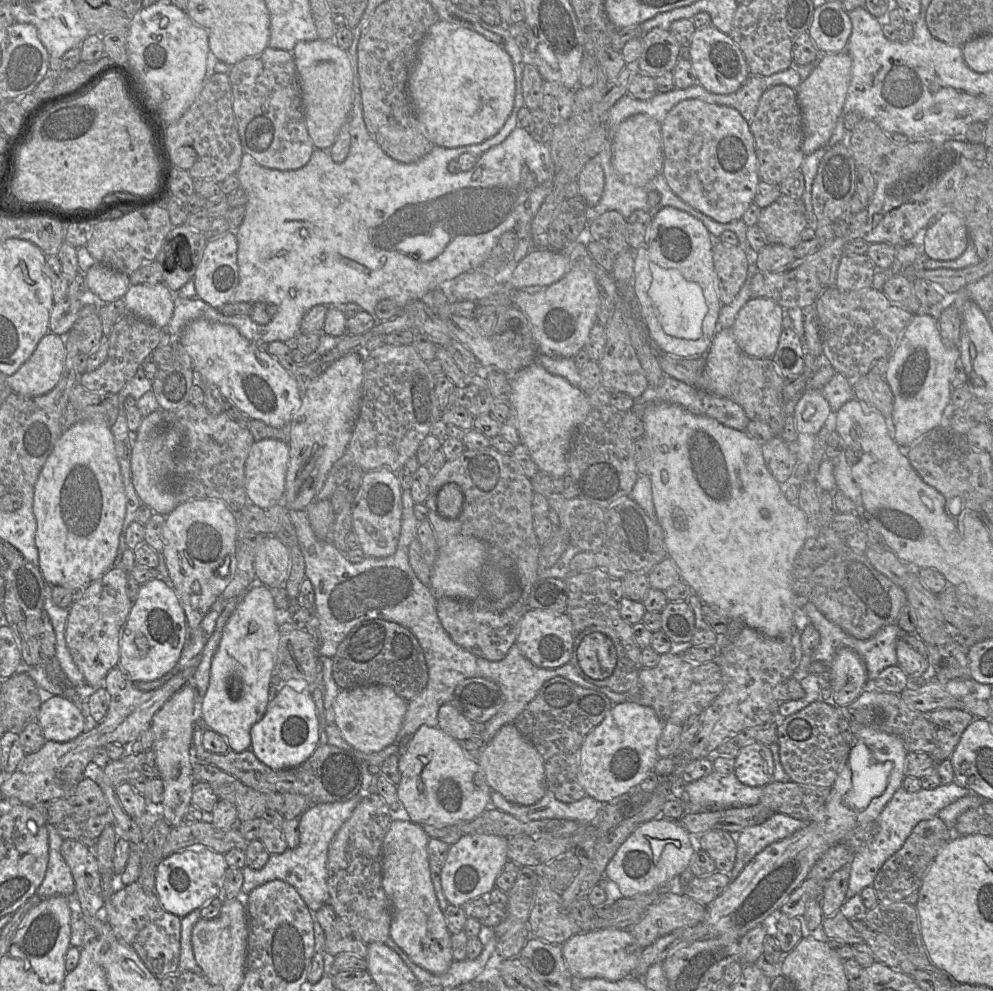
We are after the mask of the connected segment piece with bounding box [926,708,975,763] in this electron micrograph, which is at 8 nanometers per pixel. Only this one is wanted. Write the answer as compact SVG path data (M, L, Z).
M940 708L926 714L936 740L936 748L930 754L936 763L949 759L962 733L975 717L962 708Z

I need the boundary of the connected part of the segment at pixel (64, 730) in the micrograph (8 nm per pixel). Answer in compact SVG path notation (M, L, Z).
M52 695L41 704L36 720L46 741L59 743L75 739L87 726L81 709L61 695Z

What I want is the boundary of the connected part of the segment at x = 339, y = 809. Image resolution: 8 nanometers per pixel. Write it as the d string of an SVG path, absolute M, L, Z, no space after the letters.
M360 795L343 801L310 805L299 817L300 842L295 848L287 848L280 854L270 854L267 863L258 870L245 865L243 868L243 885L241 892L248 895L253 889L273 880L282 880L293 886L300 894L311 912L317 911L325 903L329 902L329 891L327 885L327 856L330 843L343 823L351 816L353 810L361 800Z

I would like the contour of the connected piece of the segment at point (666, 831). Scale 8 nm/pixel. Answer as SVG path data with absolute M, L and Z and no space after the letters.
M652 819L638 827L618 848L606 867L605 877L618 885L623 897L649 893L687 869L694 852L689 832L679 821Z

